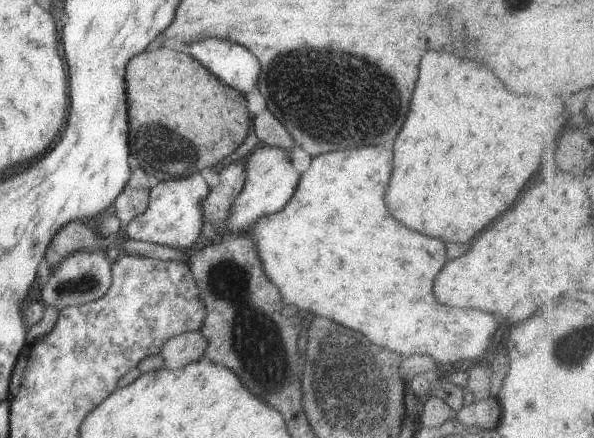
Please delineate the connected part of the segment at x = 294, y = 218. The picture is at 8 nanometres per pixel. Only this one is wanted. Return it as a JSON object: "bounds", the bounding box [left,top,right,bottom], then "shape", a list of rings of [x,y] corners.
{"bounds":[247,146,496,366],"shape":[[[357,146],[352,150],[338,150],[338,152],[327,152],[311,157],[308,169],[299,176],[296,188],[288,202],[278,212],[267,217],[257,218],[247,230],[255,244],[263,273],[278,288],[284,305],[292,304],[292,306],[298,308],[299,312],[312,312],[316,317],[322,316],[322,318],[328,318],[336,324],[344,324],[346,328],[358,330],[372,344],[376,344],[380,348],[394,350],[394,352],[398,352],[404,357],[426,355],[432,357],[435,362],[440,362],[440,364],[454,366],[458,366],[464,360],[479,360],[480,355],[488,348],[490,338],[496,330],[496,320],[494,320],[494,316],[484,314],[480,310],[458,310],[458,308],[438,306],[438,302],[434,302],[434,298],[430,294],[430,286],[432,286],[434,276],[438,274],[438,270],[446,262],[444,244],[436,239],[420,236],[416,232],[408,232],[404,226],[398,226],[398,222],[394,222],[394,218],[390,218],[390,214],[386,212],[386,206],[382,204],[382,190],[384,190],[384,186],[388,182],[388,176],[390,176],[390,160],[392,160],[392,152],[386,150],[386,148],[380,148],[380,146]]]}

